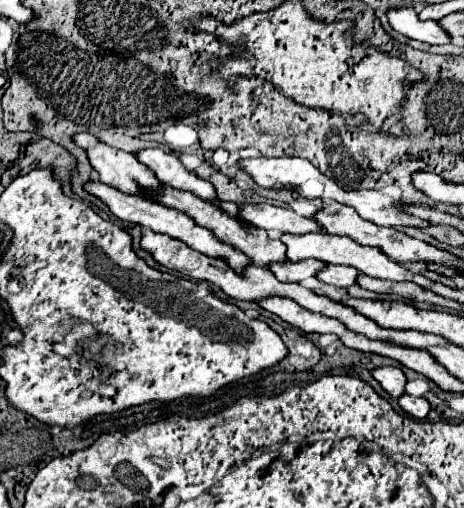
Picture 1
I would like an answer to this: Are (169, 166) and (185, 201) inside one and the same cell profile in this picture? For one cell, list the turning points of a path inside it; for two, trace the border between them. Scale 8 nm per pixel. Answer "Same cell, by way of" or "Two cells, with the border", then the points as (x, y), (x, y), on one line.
Two cells, with the border (160, 186), (170, 185), (171, 188), (176, 188), (183, 192), (192, 192), (204, 201), (212, 201), (218, 204), (218, 207), (224, 212)

